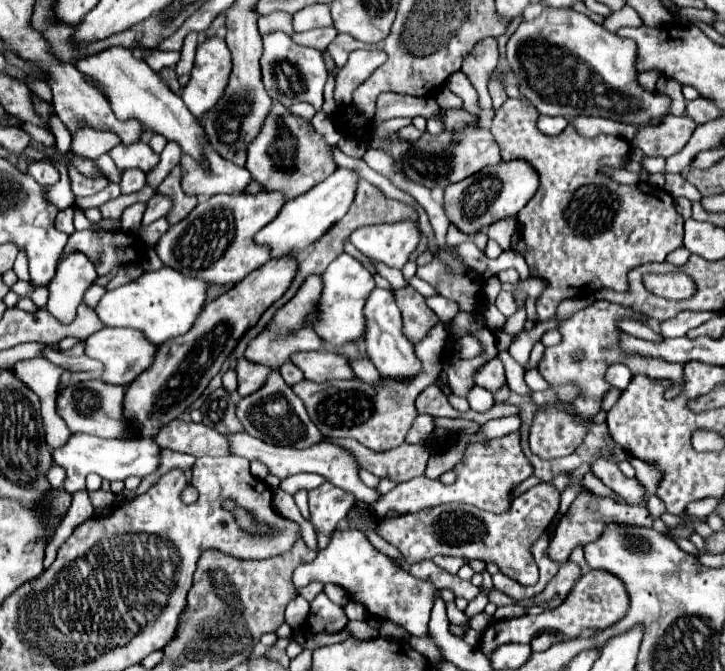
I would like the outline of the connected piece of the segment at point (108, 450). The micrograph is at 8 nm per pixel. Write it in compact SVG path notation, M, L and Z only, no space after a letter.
M72 433L70 439L64 443L64 447L52 449L52 461L54 465L62 467L66 471L66 483L64 489L68 493L76 493L78 489L85 488L85 479L88 473L98 473L108 481L124 481L130 475L146 477L156 471L158 467L158 455L160 449L154 441L130 437L130 439L102 439L88 433Z

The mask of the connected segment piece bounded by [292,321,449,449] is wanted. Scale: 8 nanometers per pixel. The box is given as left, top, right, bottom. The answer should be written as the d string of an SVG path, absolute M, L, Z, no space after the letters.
M438 321L428 335L416 345L416 355L422 361L424 369L420 377L404 383L388 383L384 381L382 387L372 387L360 379L354 381L328 381L328 383L314 383L314 381L300 381L292 385L292 391L304 401L310 419L316 423L322 435L332 439L356 439L358 443L366 445L368 449L394 449L404 443L404 437L418 417L414 407L414 399L422 389L435 383L442 371L441 353L444 343L449 336L447 326Z

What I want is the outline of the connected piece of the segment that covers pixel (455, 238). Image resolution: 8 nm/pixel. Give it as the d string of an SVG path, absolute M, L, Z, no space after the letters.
M453 224L448 227L448 233L446 233L446 243L448 245L460 245L464 241L468 241L470 237L468 235L462 235L462 232Z

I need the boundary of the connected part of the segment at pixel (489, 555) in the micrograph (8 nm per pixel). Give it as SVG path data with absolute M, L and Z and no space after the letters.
M538 483L524 495L516 497L508 511L490 513L466 503L444 503L418 513L384 517L376 523L376 531L388 543L396 545L406 563L418 563L436 555L452 555L464 559L480 559L498 563L500 571L522 585L536 585L538 567L530 553L530 545L546 531L558 513L560 493L552 483Z

